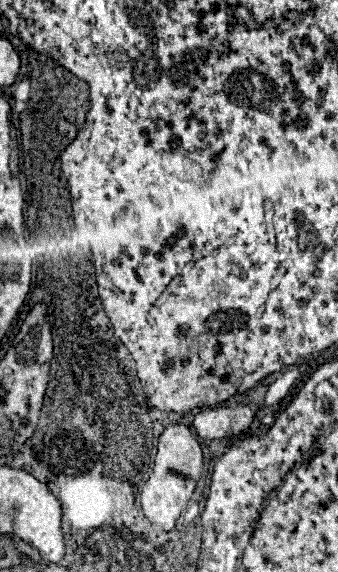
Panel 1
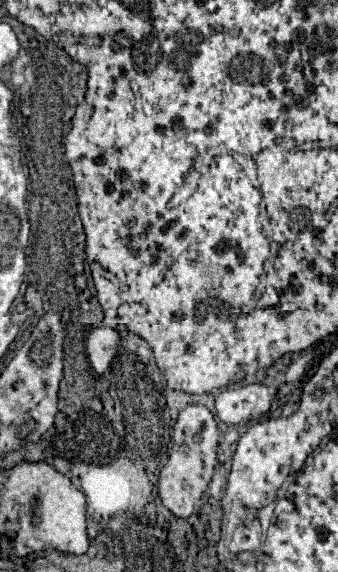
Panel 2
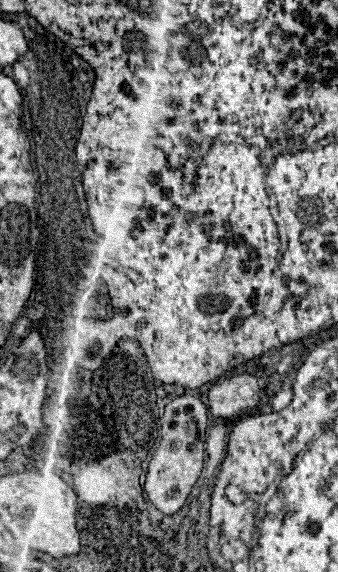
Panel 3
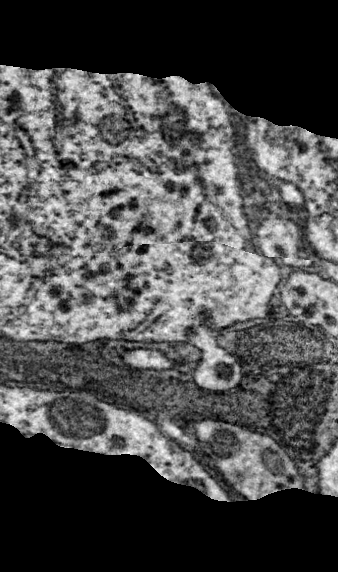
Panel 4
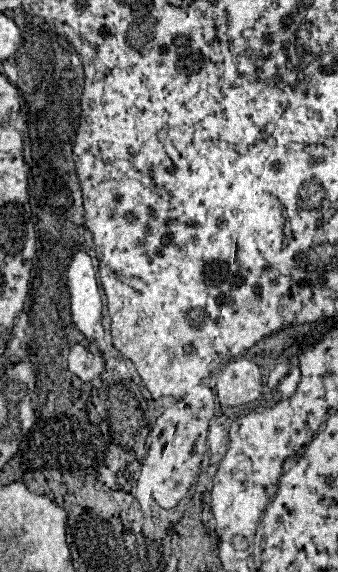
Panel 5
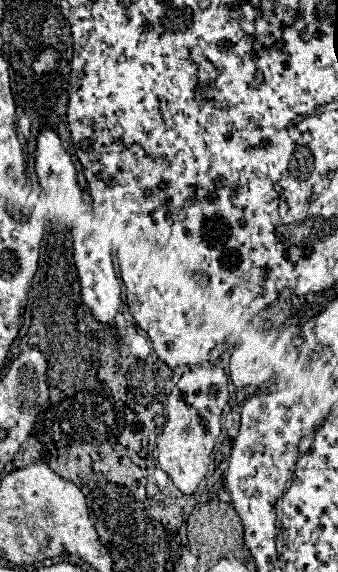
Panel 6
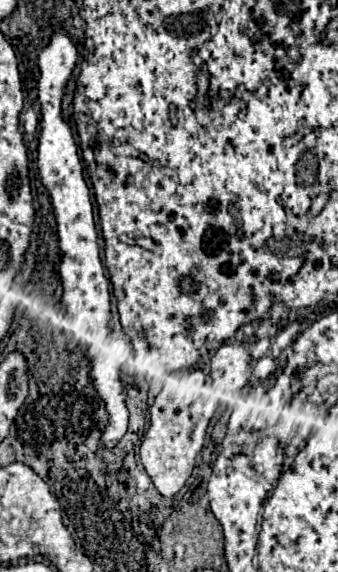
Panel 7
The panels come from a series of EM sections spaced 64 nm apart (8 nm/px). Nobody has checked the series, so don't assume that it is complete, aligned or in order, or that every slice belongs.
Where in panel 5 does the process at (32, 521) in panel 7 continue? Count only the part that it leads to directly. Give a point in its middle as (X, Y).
(12, 534)

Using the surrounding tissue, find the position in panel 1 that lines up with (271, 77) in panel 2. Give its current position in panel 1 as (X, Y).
(270, 94)

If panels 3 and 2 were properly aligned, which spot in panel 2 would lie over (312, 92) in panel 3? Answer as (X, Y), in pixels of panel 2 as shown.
(300, 98)

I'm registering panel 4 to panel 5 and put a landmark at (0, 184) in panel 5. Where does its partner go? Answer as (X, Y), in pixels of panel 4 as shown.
(26, 417)

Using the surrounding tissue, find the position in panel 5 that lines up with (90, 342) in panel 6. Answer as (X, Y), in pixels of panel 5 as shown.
(74, 368)

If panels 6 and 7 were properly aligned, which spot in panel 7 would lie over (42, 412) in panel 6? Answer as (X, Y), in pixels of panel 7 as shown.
(28, 407)

